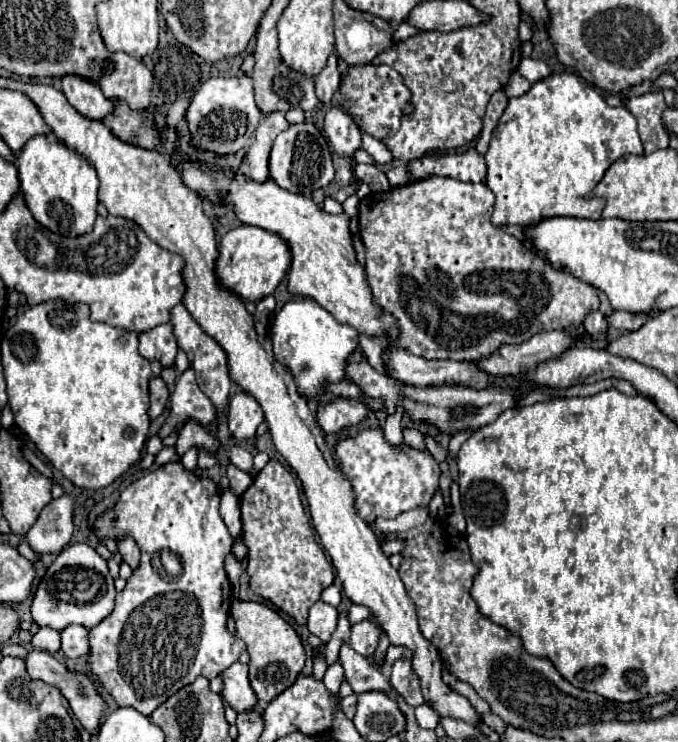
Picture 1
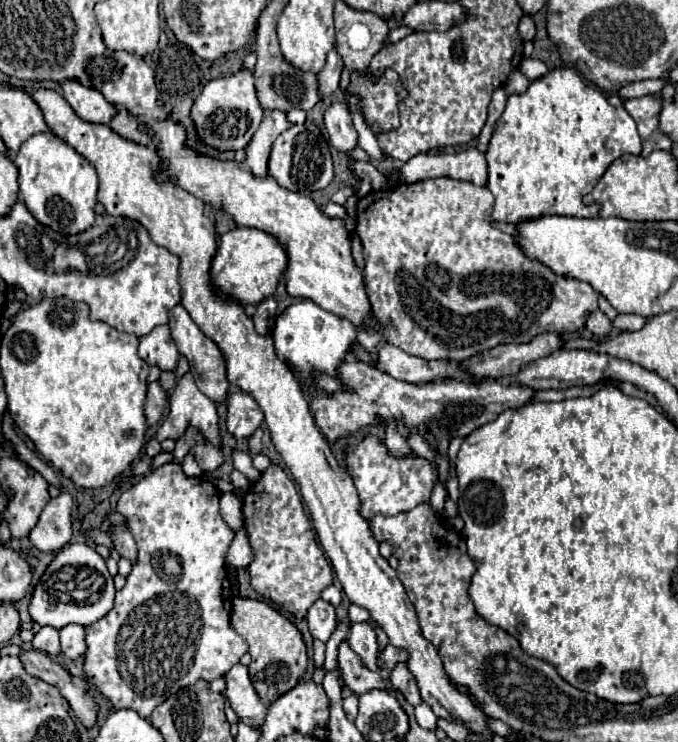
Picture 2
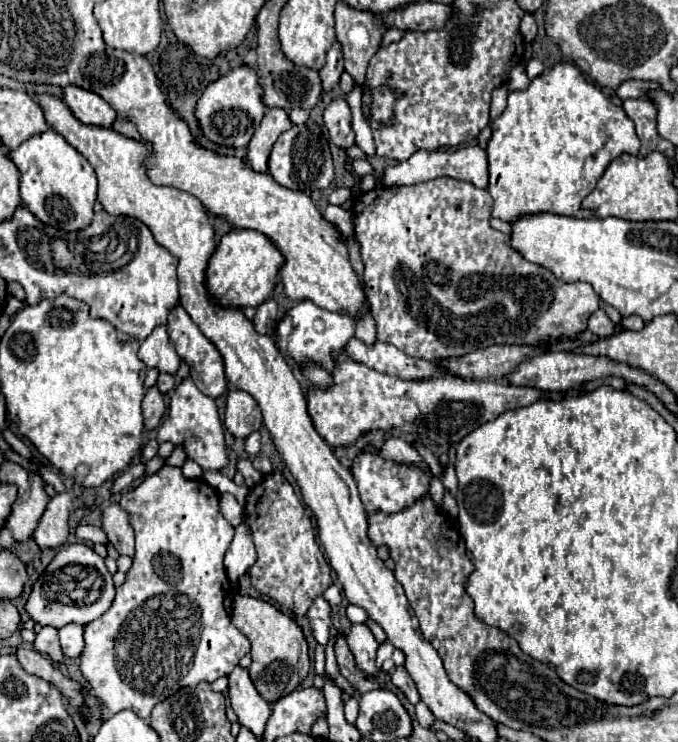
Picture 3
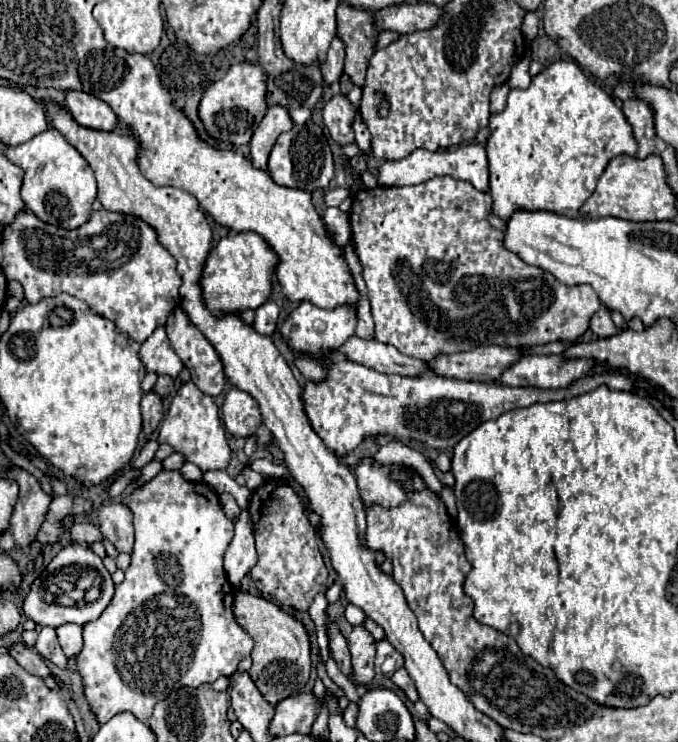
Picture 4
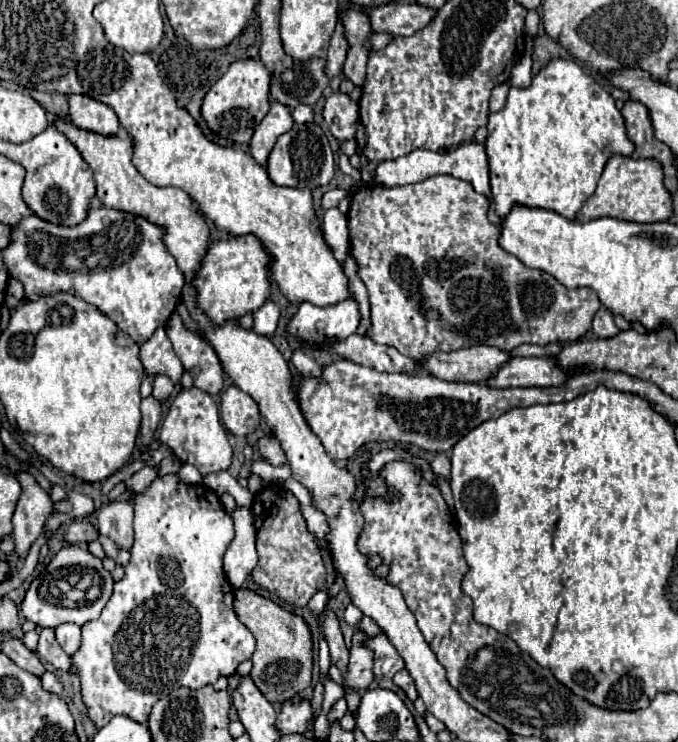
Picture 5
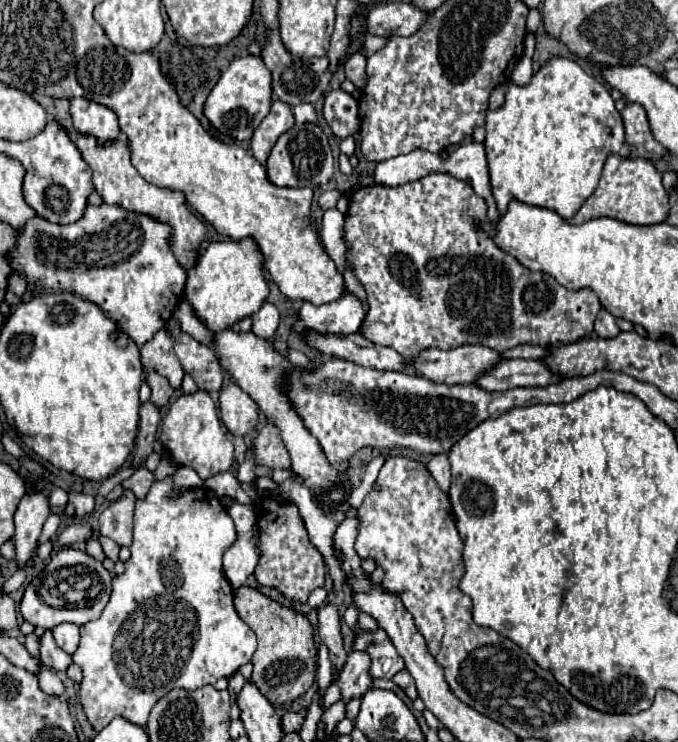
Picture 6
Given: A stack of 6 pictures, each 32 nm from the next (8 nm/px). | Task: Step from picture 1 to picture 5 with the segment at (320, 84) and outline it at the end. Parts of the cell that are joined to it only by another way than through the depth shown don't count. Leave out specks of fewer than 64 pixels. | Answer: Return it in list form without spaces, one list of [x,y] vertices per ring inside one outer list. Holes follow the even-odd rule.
[[[338,18],[338,24],[336,24],[336,30],[332,34],[330,48],[328,48],[326,72],[328,72],[330,78],[336,76],[336,74],[340,74],[342,64],[346,60],[346,52],[348,52],[348,42],[346,42],[346,36],[344,36],[344,22],[342,22],[342,18]]]

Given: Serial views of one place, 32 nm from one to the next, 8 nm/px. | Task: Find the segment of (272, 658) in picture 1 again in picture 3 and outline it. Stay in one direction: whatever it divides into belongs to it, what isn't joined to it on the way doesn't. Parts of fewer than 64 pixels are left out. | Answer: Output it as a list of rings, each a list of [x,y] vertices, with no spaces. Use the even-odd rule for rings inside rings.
[[[244,594],[234,596],[232,620],[236,628],[240,628],[252,642],[252,666],[248,672],[260,696],[264,696],[268,704],[274,704],[290,692],[298,690],[308,676],[310,656],[304,630],[296,624],[296,620],[282,614],[274,604]]]

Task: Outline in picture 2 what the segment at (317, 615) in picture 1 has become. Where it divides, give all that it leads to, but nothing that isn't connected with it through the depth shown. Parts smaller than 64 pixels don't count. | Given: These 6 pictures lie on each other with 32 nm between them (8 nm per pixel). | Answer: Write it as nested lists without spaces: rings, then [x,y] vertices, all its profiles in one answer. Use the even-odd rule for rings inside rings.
[[[318,598],[310,610],[308,610],[308,626],[310,632],[316,640],[320,642],[328,642],[330,634],[336,628],[336,614],[334,614],[334,606],[330,606],[328,602],[324,602],[322,598]]]

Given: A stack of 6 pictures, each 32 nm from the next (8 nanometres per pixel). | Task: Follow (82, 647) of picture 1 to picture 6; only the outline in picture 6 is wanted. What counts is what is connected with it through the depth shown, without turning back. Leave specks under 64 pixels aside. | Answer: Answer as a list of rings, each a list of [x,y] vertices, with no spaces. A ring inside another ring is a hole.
[[[58,624],[56,628],[52,628],[52,636],[64,652],[68,652],[68,654],[76,652],[78,642],[80,642],[80,634],[78,634],[76,624]]]

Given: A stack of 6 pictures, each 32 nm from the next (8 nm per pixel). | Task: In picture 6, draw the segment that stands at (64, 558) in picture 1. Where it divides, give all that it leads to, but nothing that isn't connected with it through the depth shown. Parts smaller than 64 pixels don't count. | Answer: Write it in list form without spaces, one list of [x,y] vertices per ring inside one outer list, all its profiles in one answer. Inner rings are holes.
[[[62,548],[60,552],[56,552],[50,560],[50,564],[28,584],[24,598],[20,602],[20,614],[24,616],[26,622],[40,626],[44,630],[52,630],[56,624],[62,622],[72,622],[72,624],[86,624],[90,620],[96,620],[102,610],[106,608],[108,600],[110,600],[110,572],[102,566],[102,562],[90,558],[86,552],[82,550],[74,550],[74,548]],[[98,582],[98,596],[90,598],[88,590],[92,590],[92,586]],[[46,596],[60,596],[60,608],[54,608],[50,604],[46,604]]]

